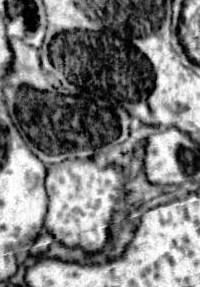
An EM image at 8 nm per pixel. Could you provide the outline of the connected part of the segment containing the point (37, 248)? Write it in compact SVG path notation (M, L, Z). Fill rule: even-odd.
M41 233L36 242L32 245L30 254L32 256L40 256L41 254L44 254L48 248L50 248L49 238L45 233Z

